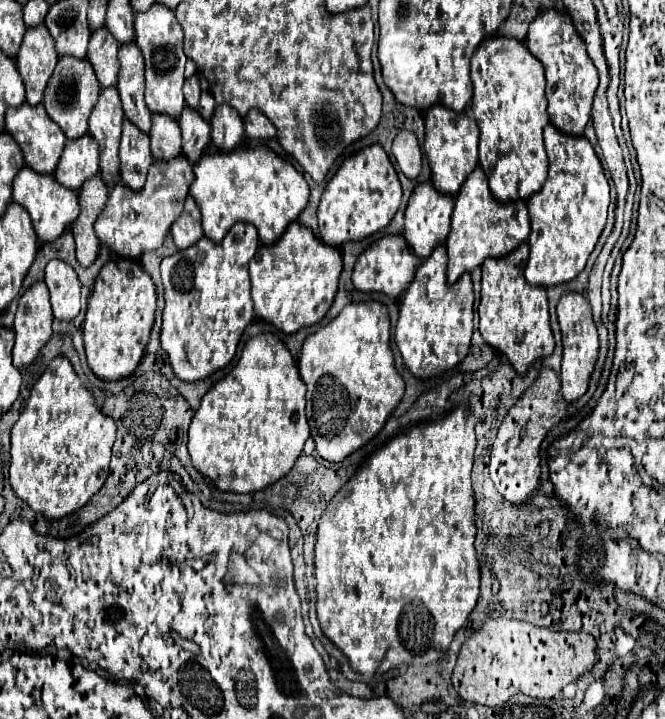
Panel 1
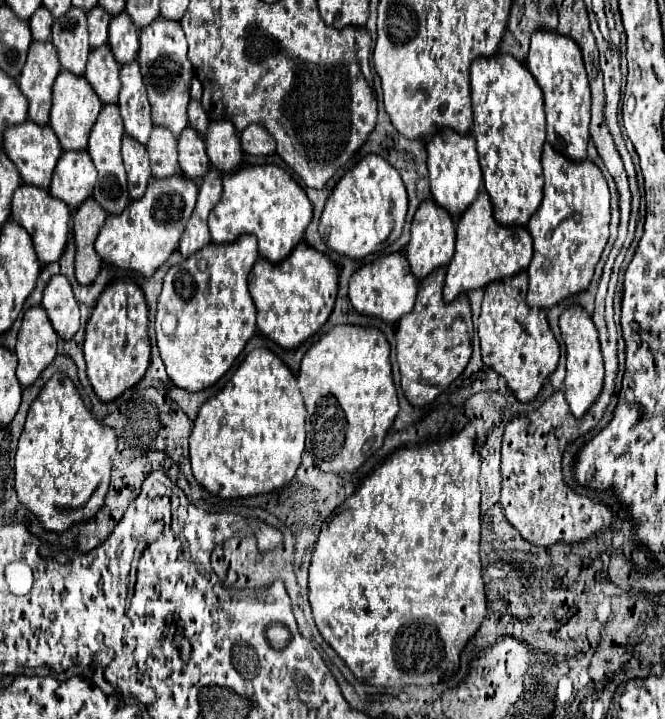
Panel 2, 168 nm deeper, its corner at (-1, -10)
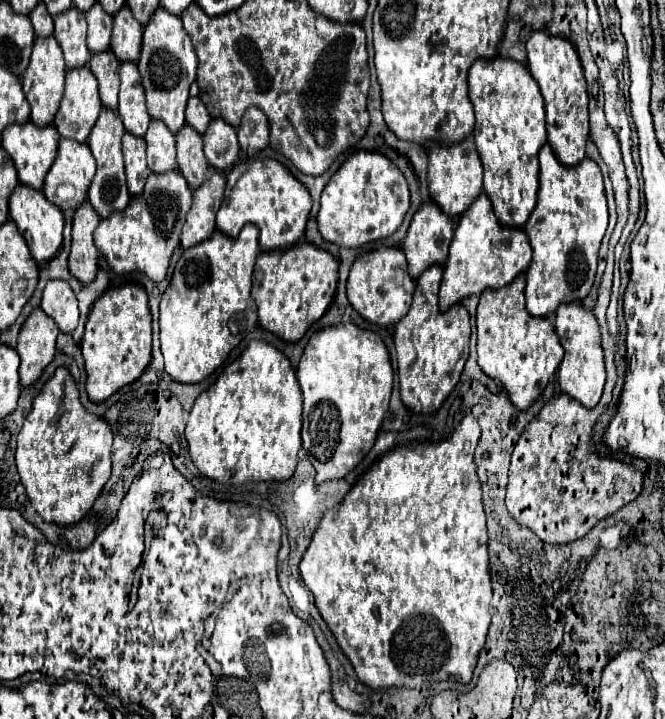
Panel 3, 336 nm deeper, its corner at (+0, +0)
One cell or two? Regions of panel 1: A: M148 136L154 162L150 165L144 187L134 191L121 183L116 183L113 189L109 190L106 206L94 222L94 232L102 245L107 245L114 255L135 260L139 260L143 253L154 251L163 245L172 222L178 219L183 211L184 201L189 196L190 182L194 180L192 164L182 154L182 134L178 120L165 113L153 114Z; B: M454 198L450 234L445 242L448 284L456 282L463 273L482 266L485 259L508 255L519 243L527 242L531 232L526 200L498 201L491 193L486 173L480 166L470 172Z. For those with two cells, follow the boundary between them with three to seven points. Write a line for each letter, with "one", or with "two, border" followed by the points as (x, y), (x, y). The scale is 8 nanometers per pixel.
A: two, border (181, 154), (168, 159), (154, 160)
B: one

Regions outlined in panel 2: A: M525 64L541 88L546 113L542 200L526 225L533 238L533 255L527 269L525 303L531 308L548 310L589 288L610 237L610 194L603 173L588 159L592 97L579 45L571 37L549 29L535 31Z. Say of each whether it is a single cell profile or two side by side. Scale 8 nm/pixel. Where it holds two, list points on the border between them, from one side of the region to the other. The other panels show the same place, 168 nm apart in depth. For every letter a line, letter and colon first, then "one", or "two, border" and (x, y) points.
A: two, border (546, 142), (573, 161), (587, 158)

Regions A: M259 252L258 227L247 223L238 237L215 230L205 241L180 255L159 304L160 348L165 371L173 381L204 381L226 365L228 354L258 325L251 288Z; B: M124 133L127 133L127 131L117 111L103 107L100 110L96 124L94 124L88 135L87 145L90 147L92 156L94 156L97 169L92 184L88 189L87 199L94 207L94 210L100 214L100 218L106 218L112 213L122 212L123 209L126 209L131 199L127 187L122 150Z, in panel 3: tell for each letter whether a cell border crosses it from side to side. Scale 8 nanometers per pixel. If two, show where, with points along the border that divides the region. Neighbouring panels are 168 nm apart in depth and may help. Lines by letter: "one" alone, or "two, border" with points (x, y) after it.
A: one
B: one

